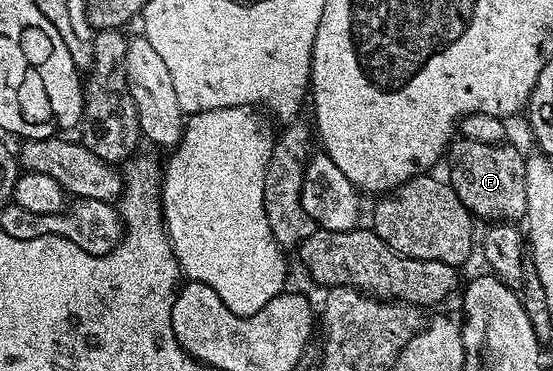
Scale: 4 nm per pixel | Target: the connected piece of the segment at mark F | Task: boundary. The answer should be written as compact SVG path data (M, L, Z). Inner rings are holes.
M462 137L456 138L448 146L445 152L445 164L447 163L446 182L461 197L461 201L467 206L472 216L487 221L519 221L527 213L527 161L524 152L510 147L510 142L486 143L485 141L473 141Z

